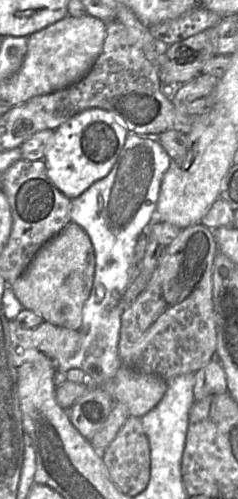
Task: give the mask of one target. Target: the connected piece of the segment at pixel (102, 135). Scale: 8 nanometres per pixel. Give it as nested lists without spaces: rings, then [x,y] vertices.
[[[86,109],[54,130],[44,161],[47,174],[55,186],[71,200],[85,192],[93,183],[106,177],[117,161],[129,132],[109,111]]]

